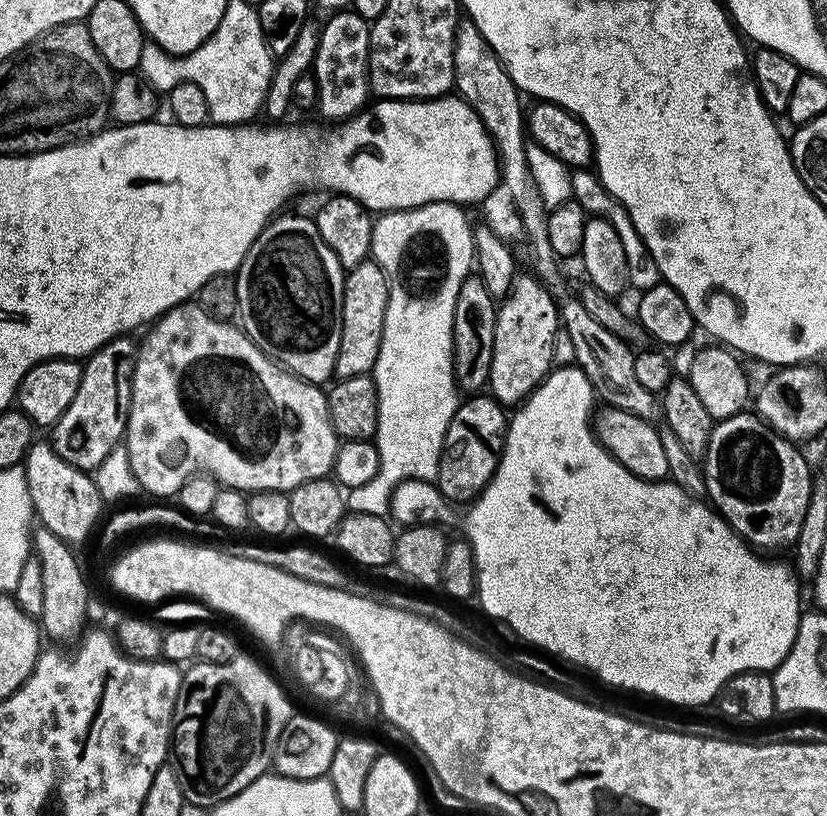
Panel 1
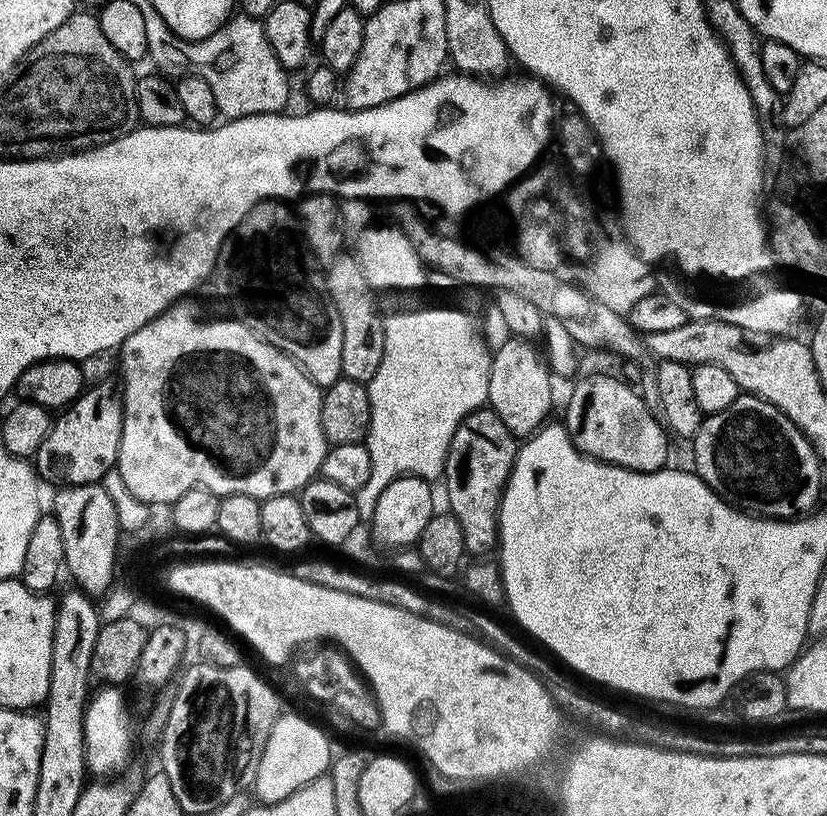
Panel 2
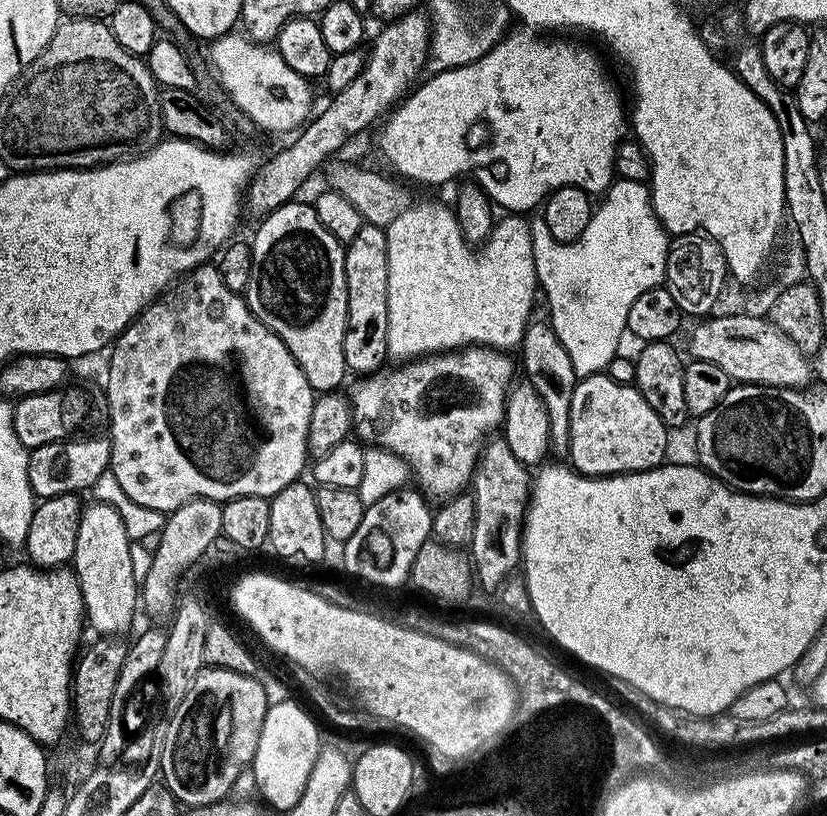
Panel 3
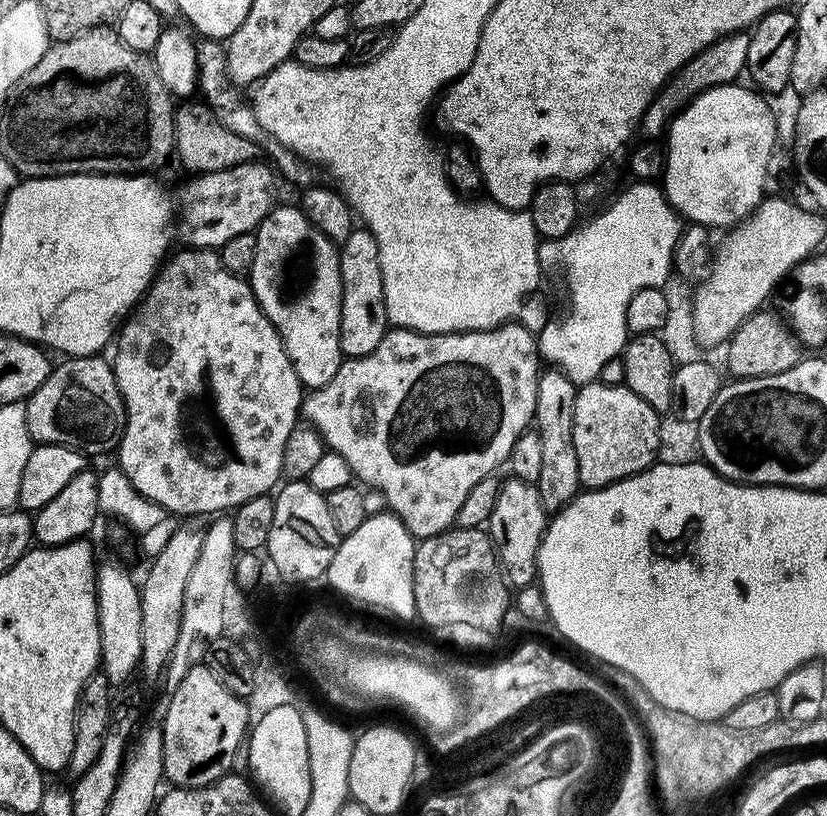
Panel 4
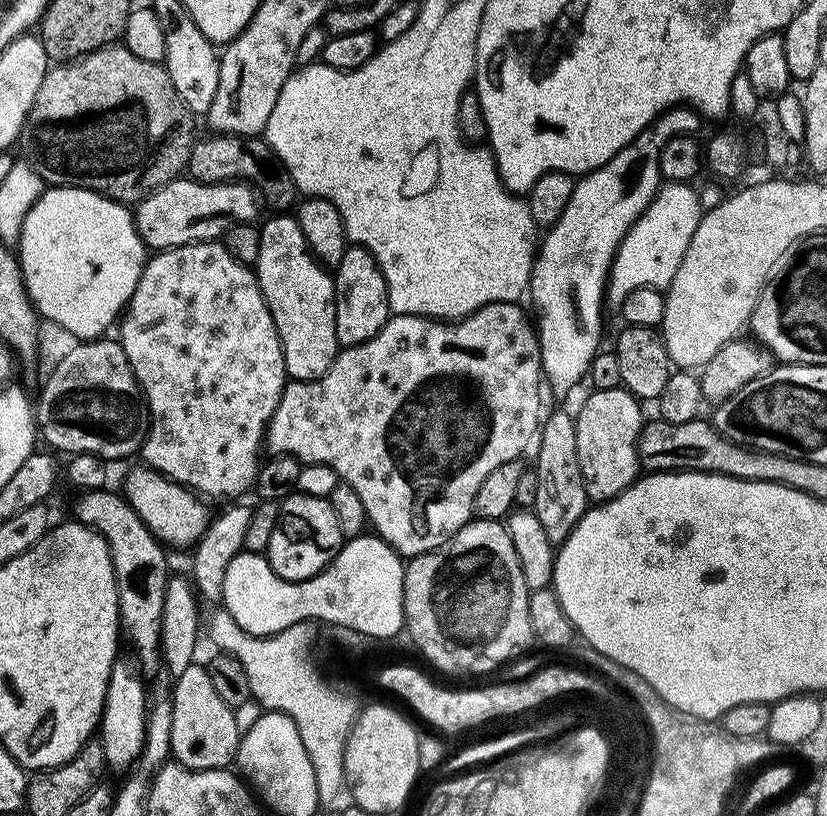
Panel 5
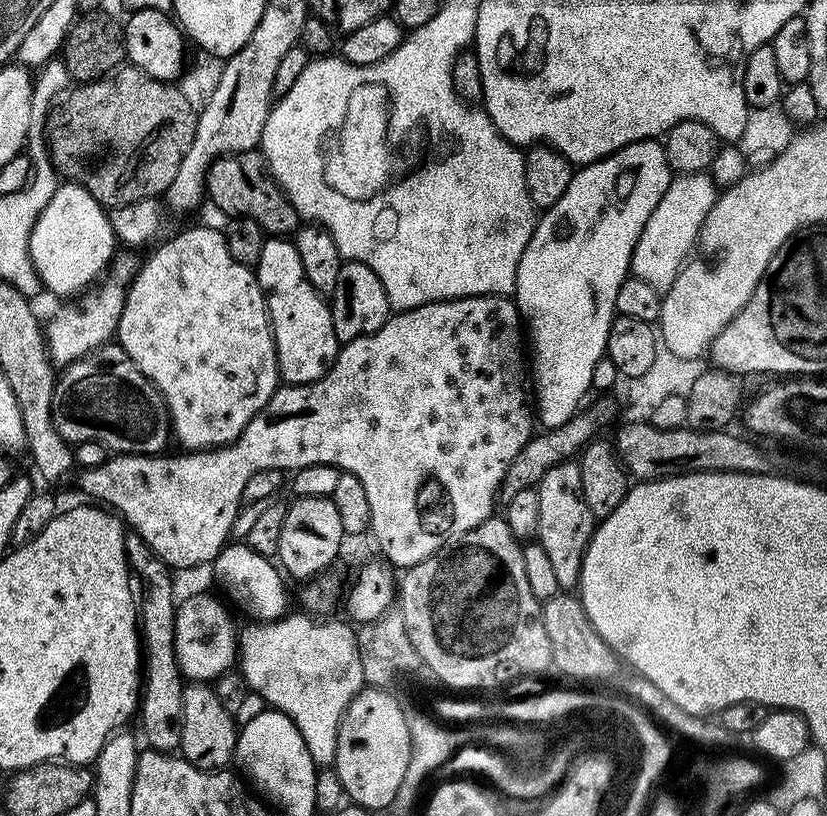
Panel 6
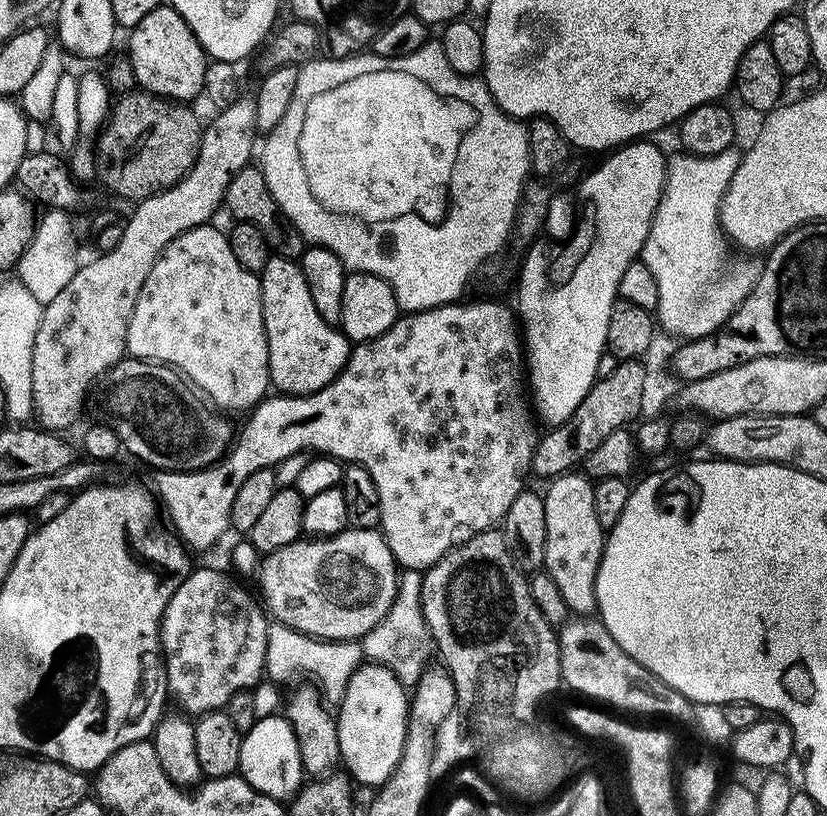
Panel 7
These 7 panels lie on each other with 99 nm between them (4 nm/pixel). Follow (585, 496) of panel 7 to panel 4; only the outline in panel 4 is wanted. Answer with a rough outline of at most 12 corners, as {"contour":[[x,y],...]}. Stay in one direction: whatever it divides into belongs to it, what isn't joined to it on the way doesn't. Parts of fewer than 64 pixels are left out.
{"contour":[[540,373],[534,428],[548,510],[582,488],[572,437],[577,385]]}

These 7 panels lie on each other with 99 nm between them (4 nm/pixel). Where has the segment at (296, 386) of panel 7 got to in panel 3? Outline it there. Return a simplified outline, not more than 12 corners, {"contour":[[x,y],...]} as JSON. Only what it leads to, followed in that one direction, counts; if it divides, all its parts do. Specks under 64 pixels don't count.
{"contour":[[311,203],[250,237],[248,308],[313,393],[349,375],[345,245]]}

